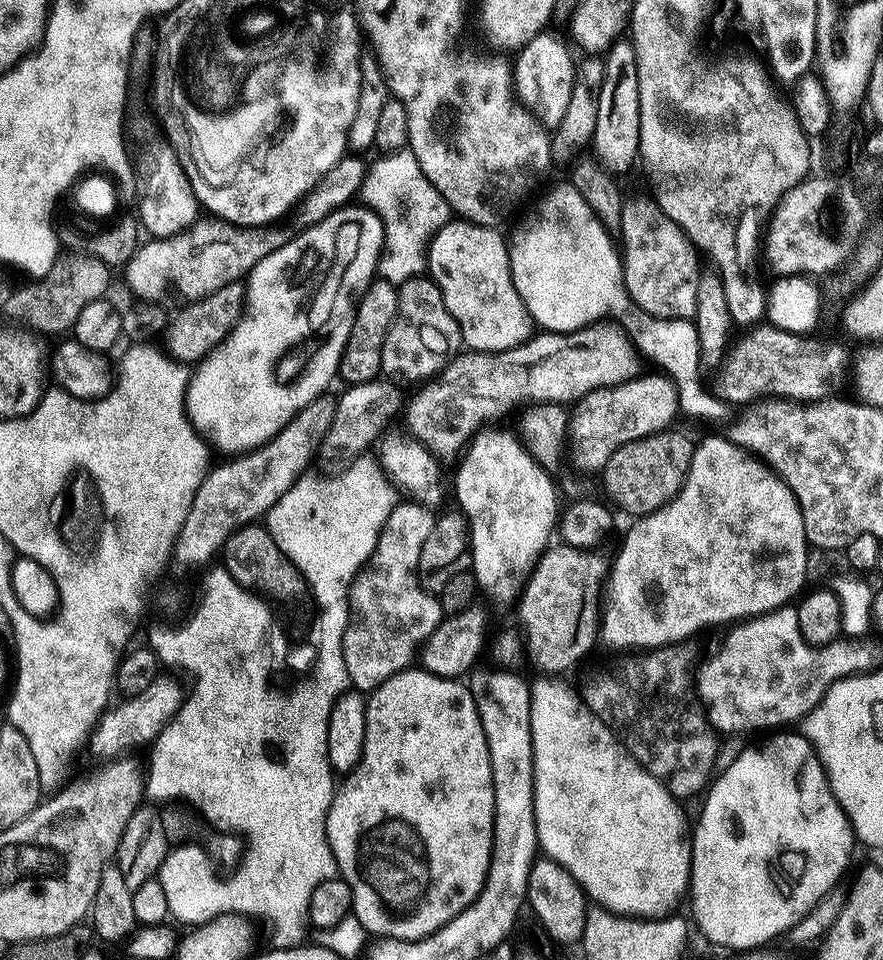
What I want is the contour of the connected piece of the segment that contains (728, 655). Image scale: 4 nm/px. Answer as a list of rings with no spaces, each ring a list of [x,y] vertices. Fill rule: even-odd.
[[[765,612],[762,616],[751,617],[750,623],[737,623],[731,629],[733,632],[725,638],[724,645],[701,666],[700,672],[698,668],[695,673],[696,695],[699,697],[701,705],[706,709],[707,719],[712,722],[721,720],[721,724],[718,724],[721,733],[750,734],[750,732],[758,731],[759,728],[776,730],[781,726],[791,725],[788,724],[791,720],[803,721],[814,707],[814,697],[824,696],[828,687],[835,680],[841,680],[844,676],[865,671],[864,652],[858,645],[851,644],[848,640],[836,640],[819,652],[818,649],[811,648],[804,641],[806,632],[800,626],[799,615],[780,615],[784,614]],[[748,624],[753,624],[756,628],[764,628],[765,640],[761,644],[759,634],[752,632],[752,628]]]

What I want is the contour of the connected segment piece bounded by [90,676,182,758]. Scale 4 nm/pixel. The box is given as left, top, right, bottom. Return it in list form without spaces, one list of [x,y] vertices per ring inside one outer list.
[[[164,676],[153,679],[152,683],[145,686],[141,692],[129,695],[124,698],[117,708],[109,707],[107,711],[99,717],[91,729],[90,742],[92,740],[92,748],[100,756],[108,756],[106,758],[115,757],[121,748],[126,748],[140,742],[148,740],[155,741],[160,735],[165,724],[176,715],[176,711],[180,709],[180,703],[176,698],[182,694],[182,688],[175,684],[170,677]]]

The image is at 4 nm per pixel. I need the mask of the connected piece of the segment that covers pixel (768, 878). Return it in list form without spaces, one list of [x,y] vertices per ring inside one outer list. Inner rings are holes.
[[[792,730],[769,735],[772,737],[765,744],[758,745],[757,748],[746,747],[738,754],[737,760],[731,766],[719,773],[720,777],[717,775],[711,781],[710,787],[703,797],[705,800],[704,809],[700,812],[700,825],[697,828],[695,825],[692,840],[690,901],[692,900],[692,912],[696,915],[696,920],[700,923],[705,938],[713,940],[716,944],[730,943],[735,932],[740,936],[776,936],[779,932],[787,933],[789,929],[799,924],[803,917],[816,907],[820,900],[824,899],[825,895],[840,884],[840,875],[848,868],[848,859],[852,856],[852,840],[854,844],[853,822],[845,812],[843,803],[833,794],[828,773],[824,771],[824,765],[821,764],[820,757],[816,755],[807,736],[803,734],[795,736],[794,733],[788,731]]]

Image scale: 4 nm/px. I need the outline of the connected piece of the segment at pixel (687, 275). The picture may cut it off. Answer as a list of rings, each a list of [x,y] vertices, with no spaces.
[[[648,196],[625,199],[619,235],[624,236],[622,244],[622,283],[629,298],[656,317],[687,317],[696,307],[698,284],[702,275],[701,257],[687,234],[667,212],[664,213]]]

